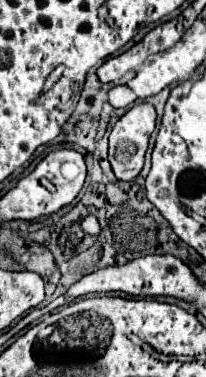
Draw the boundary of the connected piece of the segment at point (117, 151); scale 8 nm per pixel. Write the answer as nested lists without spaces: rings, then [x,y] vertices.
[[[136,103],[112,127],[108,161],[120,181],[134,181],[142,171],[148,137],[154,125],[154,107],[150,103]]]

